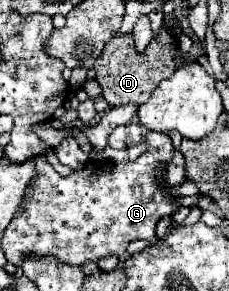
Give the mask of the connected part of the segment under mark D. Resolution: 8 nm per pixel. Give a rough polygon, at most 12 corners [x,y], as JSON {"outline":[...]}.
{"outline":[[165,28],[145,54],[113,36],[93,66],[111,106],[141,106],[173,76],[177,38]]}

